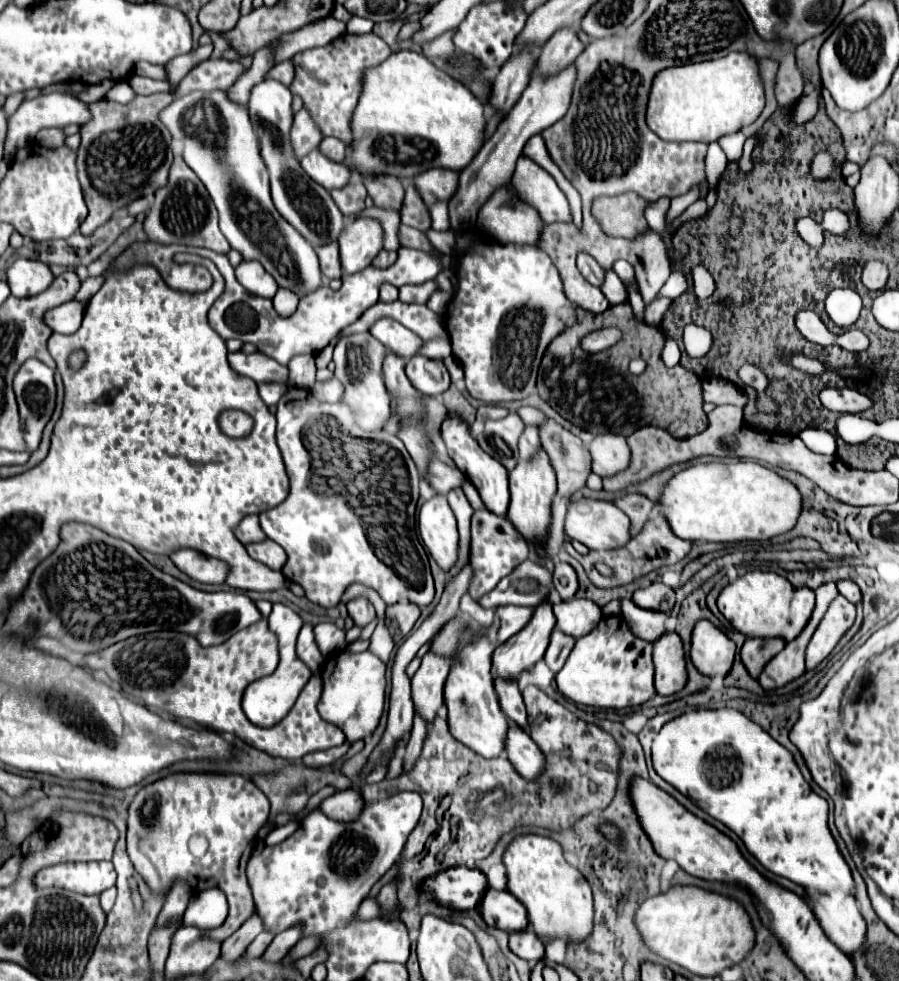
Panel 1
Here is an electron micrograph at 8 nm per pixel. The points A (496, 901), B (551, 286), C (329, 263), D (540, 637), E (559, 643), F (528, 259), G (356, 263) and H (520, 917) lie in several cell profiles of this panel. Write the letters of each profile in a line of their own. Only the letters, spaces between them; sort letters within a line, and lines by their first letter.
A H
B F
C
D
E
G

